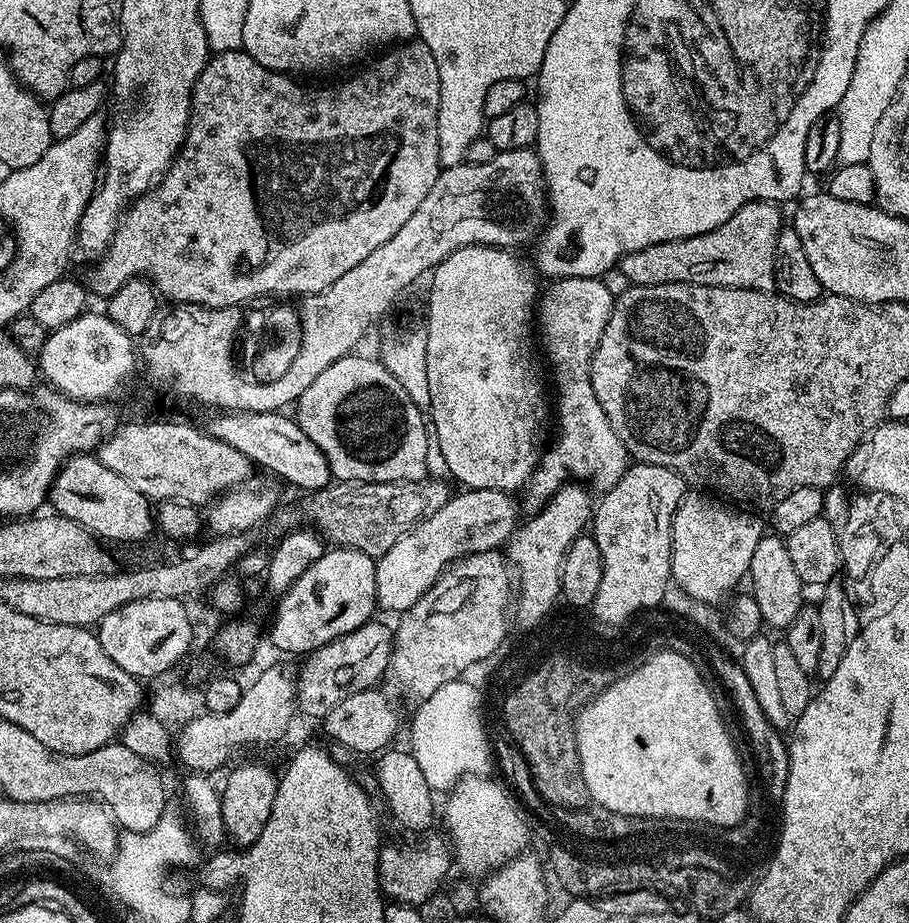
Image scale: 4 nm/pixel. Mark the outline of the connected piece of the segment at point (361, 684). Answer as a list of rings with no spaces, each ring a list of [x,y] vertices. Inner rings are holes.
[[[373,618],[368,621],[368,623],[363,624],[362,626],[358,626],[358,630],[354,630],[350,634],[346,634],[341,638],[341,640],[335,640],[334,642],[330,642],[329,644],[324,644],[320,648],[316,648],[313,652],[307,653],[306,659],[303,661],[305,662],[304,665],[300,668],[300,676],[299,672],[298,675],[295,677],[296,681],[296,703],[298,705],[299,711],[301,713],[305,712],[308,716],[316,716],[316,718],[322,718],[329,712],[330,710],[334,710],[334,706],[338,706],[338,702],[342,702],[342,698],[350,698],[350,694],[358,694],[362,690],[366,690],[367,688],[375,688],[381,682],[380,679],[385,679],[387,670],[388,670],[388,663],[390,662],[390,658],[392,657],[392,637],[394,635],[393,629],[391,627],[388,628],[384,624],[379,624],[379,619]]]

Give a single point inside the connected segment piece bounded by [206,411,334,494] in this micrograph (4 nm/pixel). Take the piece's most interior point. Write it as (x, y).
(272, 440)

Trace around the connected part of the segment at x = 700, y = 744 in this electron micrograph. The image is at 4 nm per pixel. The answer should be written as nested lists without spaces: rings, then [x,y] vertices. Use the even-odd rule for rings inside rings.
[[[663,650],[653,652],[647,657],[645,662],[640,662],[636,669],[630,674],[626,674],[620,680],[614,682],[604,691],[598,693],[580,708],[575,717],[575,731],[577,745],[581,749],[581,756],[584,759],[584,772],[591,784],[592,792],[596,793],[599,800],[608,804],[609,808],[619,809],[621,812],[647,812],[655,815],[674,815],[699,817],[702,820],[713,820],[717,823],[729,824],[744,811],[744,786],[740,777],[742,762],[739,761],[738,754],[735,753],[734,743],[730,742],[730,737],[726,734],[722,718],[718,714],[716,705],[717,697],[714,692],[708,689],[706,681],[700,677],[700,672],[683,656],[680,650]]]

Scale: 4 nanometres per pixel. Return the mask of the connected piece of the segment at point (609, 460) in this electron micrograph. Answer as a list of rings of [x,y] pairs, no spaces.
[[[566,278],[552,280],[552,289],[541,295],[538,300],[538,336],[544,339],[544,348],[548,351],[548,364],[552,367],[552,376],[556,379],[556,416],[560,419],[560,433],[552,445],[547,445],[541,455],[538,467],[522,489],[524,504],[529,513],[535,514],[552,499],[553,494],[565,484],[583,482],[585,485],[597,488],[597,493],[603,494],[612,488],[622,478],[622,474],[630,467],[630,457],[626,446],[614,434],[614,426],[606,418],[598,398],[594,394],[594,386],[590,382],[589,370],[592,368],[592,355],[602,338],[602,330],[606,330],[606,322],[612,313],[614,292],[604,285],[603,279]]]

